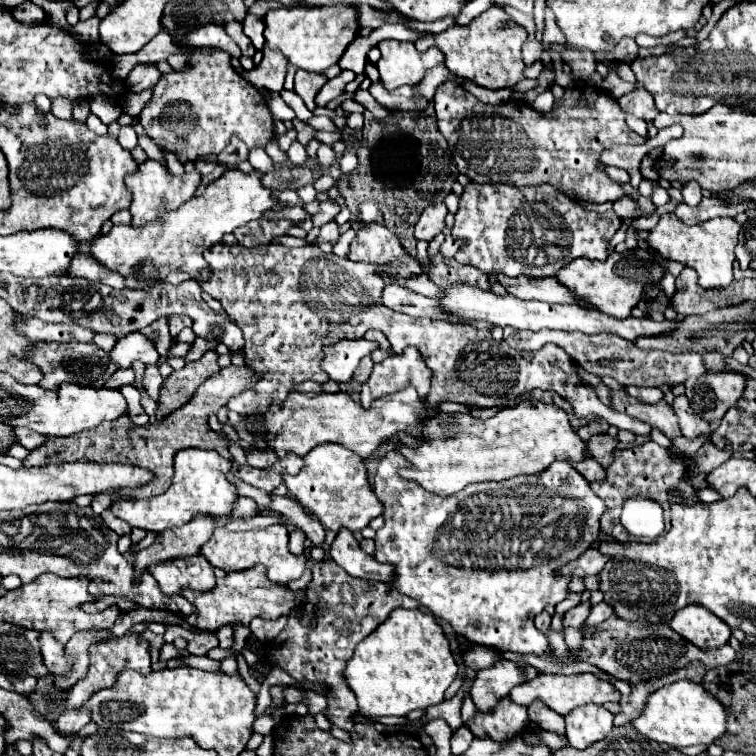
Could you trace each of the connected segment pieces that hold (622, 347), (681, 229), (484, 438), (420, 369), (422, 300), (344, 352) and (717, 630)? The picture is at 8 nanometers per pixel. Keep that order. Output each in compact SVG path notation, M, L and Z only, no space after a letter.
M503 328L503 340L517 350L533 350L541 348L545 342L555 342L557 346L565 348L569 356L577 364L581 364L587 372L597 376L611 376L623 386L673 386L673 384L685 384L687 378L709 374L709 368L703 362L701 354L669 354L669 352L655 352L655 350L639 350L633 342L627 342L619 336L607 336L607 334L595 334L587 336L581 332L529 332L529 330L515 330L515 328Z
M663 214L659 224L649 232L649 246L665 258L683 262L697 272L701 288L725 288L733 282L735 246L739 244L741 226L733 218L713 218L709 222L687 226L675 214Z
M523 400L521 404L513 408L501 408L493 418L479 420L467 414L441 414L433 416L433 420L425 420L425 440L419 442L419 446L409 448L403 442L395 442L395 452L399 452L409 466L399 468L399 476L405 480L413 480L421 484L425 490L437 494L437 496L451 496L459 490L463 490L467 484L475 482L489 482L489 480L507 480L519 474L539 474L555 460L567 460L567 462L581 462L585 454L585 442L577 436L577 432L569 424L569 416L563 408L543 402L531 402Z
M409 346L403 354L391 354L387 360L373 366L369 380L361 388L361 406L369 408L373 400L391 392L399 392L407 386L417 388L417 394L425 398L429 394L431 376L433 372L421 360L417 348Z
M401 286L385 288L383 290L383 304L391 310L409 314L413 318L427 316L427 318L441 318L441 320L449 320L449 322L463 322L461 316L449 316L449 312L441 312L441 308L437 308L435 300L431 300L423 294L411 292L407 288L401 288Z
M365 338L361 340L341 340L333 346L325 346L325 358L321 362L321 368L327 372L330 379L343 384L352 379L359 360L367 354L371 354L377 348L375 342L369 342Z
M697 604L679 610L669 626L701 650L721 648L725 646L725 642L729 642L731 636L731 628L723 620L719 620L707 608Z

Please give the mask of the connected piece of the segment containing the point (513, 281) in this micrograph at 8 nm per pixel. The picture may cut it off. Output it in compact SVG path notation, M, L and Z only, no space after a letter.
M497 272L497 282L507 288L509 294L517 298L527 298L527 300L543 300L543 302L577 302L571 298L569 290L557 282L555 276L549 278L531 278L531 276L507 276Z

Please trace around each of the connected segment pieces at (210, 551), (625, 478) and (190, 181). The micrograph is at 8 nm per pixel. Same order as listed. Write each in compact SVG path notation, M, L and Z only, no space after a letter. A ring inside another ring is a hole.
M283 524L267 526L267 528L255 528L247 532L229 532L225 526L215 528L209 542L201 546L201 554L211 562L211 566L217 566L225 572L237 572L247 570L255 564L267 566L269 580L277 584L289 584L291 580L299 578L305 570L305 556L293 556L287 550L287 528Z
M647 440L645 444L635 446L635 448L615 450L613 452L613 462L607 468L607 478L601 480L601 482L591 482L593 492L599 498L603 498L603 502L607 504L605 518L601 518L601 530L605 534L609 534L613 540L627 542L629 534L621 526L619 516L621 516L625 500L629 500L633 496L639 496L639 494L641 496L649 496L651 500L655 500L665 512L669 512L669 506L675 504L675 502L695 504L697 502L695 488L689 486L683 480L683 476L685 476L685 460L683 460L683 456L679 456L679 454L675 454L671 450L665 450L665 448L661 448L659 444L655 444L651 440ZM671 492L677 492L679 496L671 494Z
M145 160L143 164L139 164L135 174L129 174L125 178L129 190L133 192L133 202L131 202L131 224L133 226L145 226L153 220L159 220L159 208L179 208L181 204L185 204L185 200L189 200L195 194L197 184L201 182L201 174L195 170L191 174L183 174L183 176L173 176L169 174L159 162L155 160Z

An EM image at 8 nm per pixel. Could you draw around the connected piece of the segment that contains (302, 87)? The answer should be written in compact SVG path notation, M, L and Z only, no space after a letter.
M297 70L295 74L295 92L303 98L303 102L311 112L315 110L315 94L323 88L325 82L327 76L323 74L309 74L305 70Z

